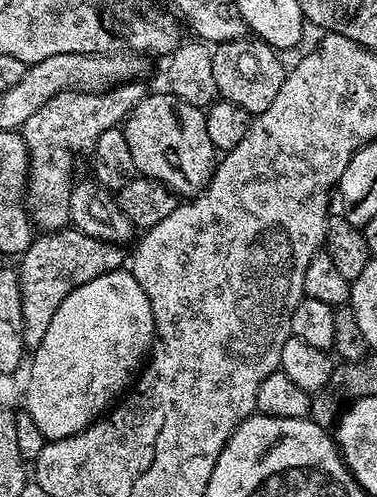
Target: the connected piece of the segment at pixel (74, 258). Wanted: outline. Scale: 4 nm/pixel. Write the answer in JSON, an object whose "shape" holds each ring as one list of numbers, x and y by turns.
{"shape":[[74,227,44,232,36,236,31,246,21,254,20,265,17,265,19,282,21,283,21,319,23,320,23,344,33,351,45,339,45,331,49,331,49,322,57,315,57,307,79,285,89,283,89,279,97,279,97,275,112,273,115,269,123,269,125,265,124,246,105,243,101,239,93,239]]}

